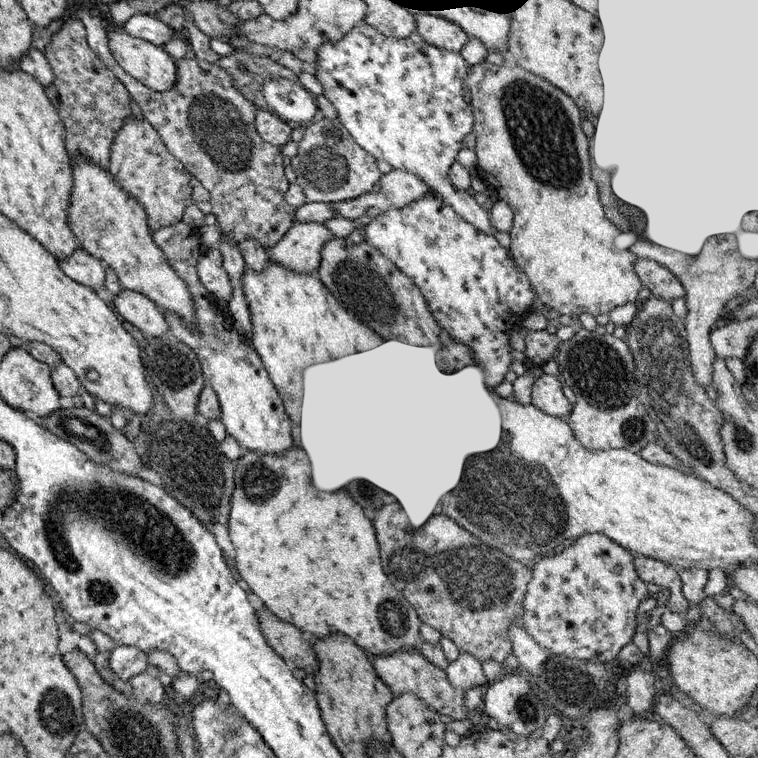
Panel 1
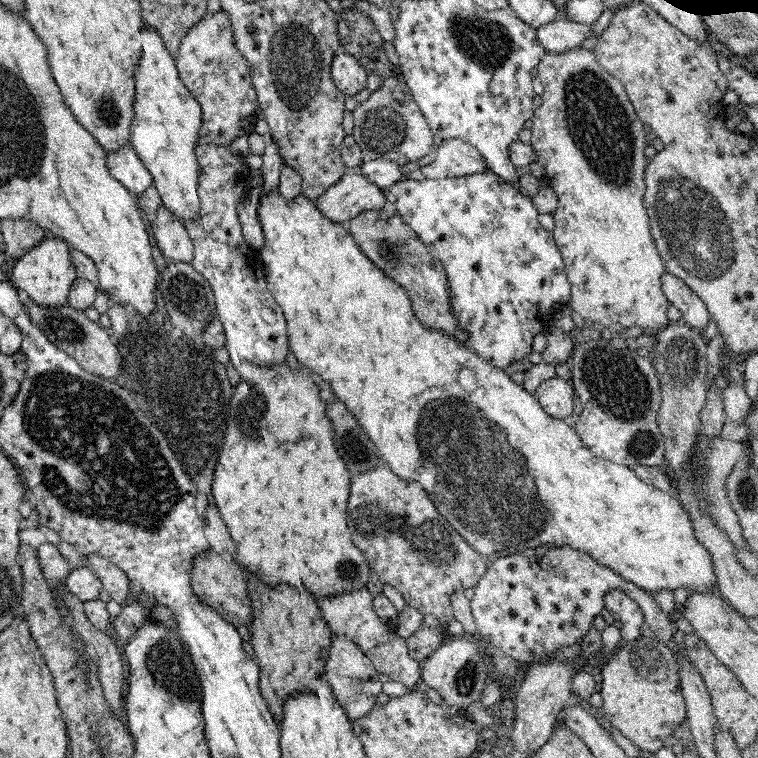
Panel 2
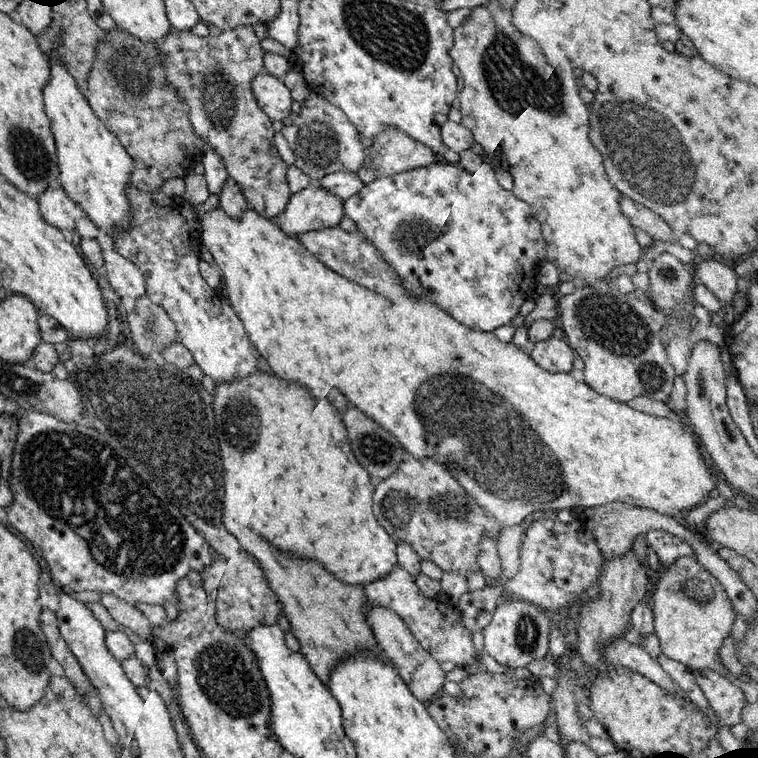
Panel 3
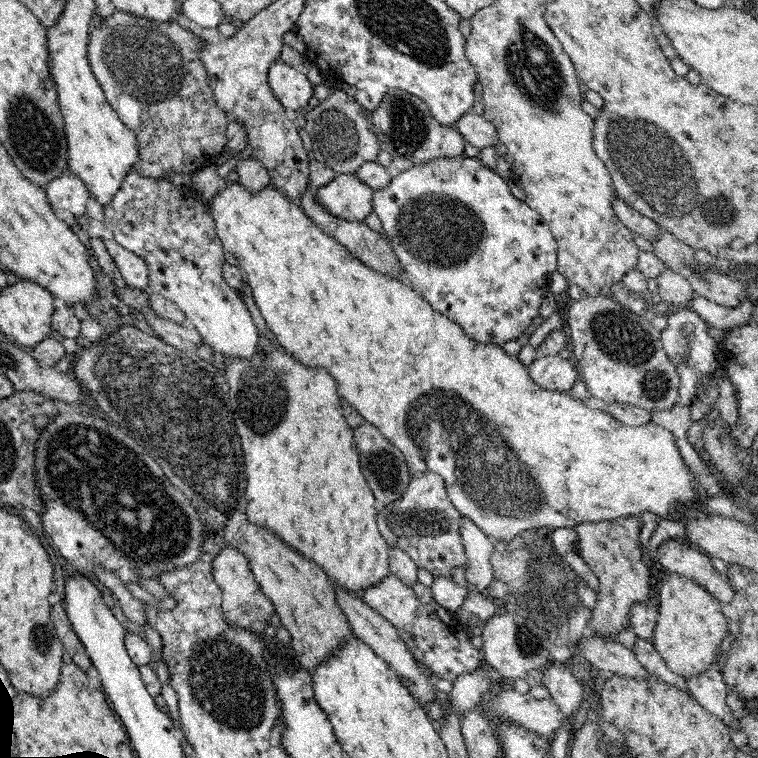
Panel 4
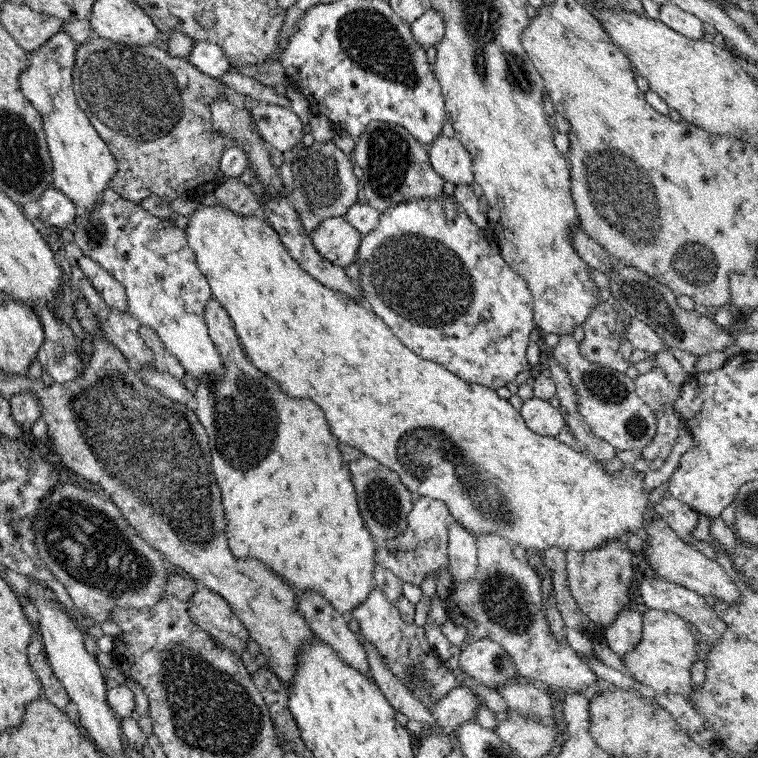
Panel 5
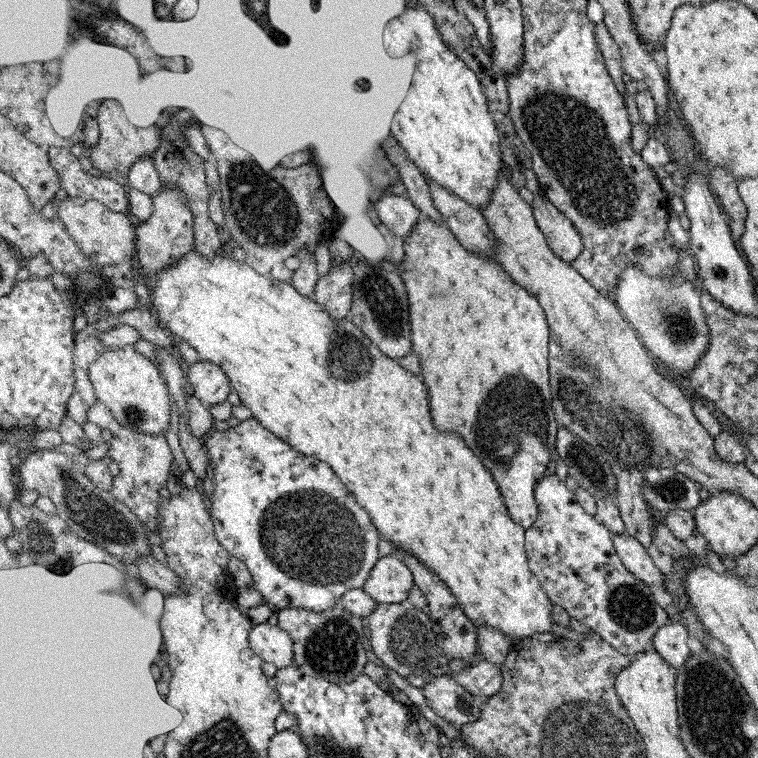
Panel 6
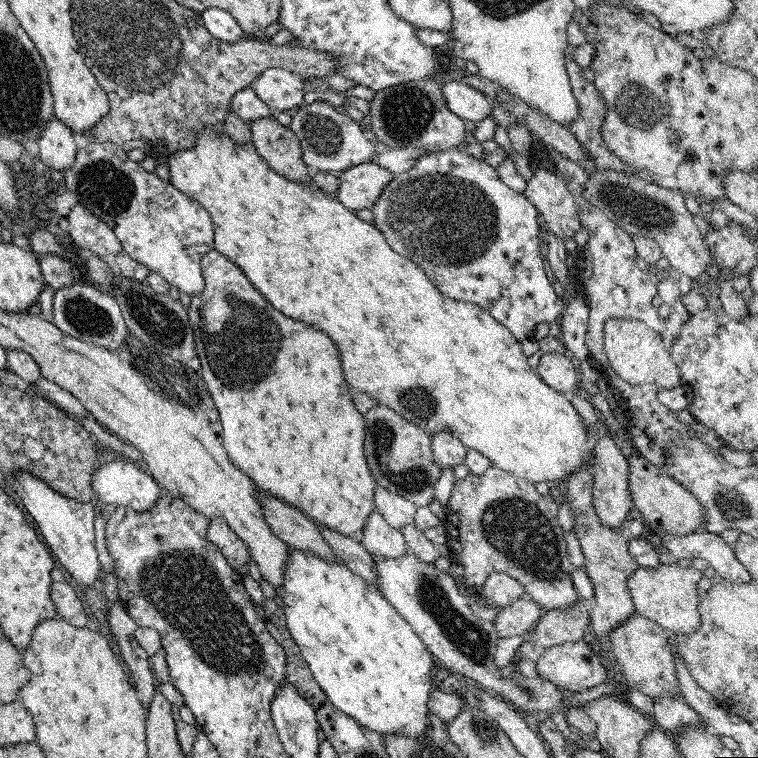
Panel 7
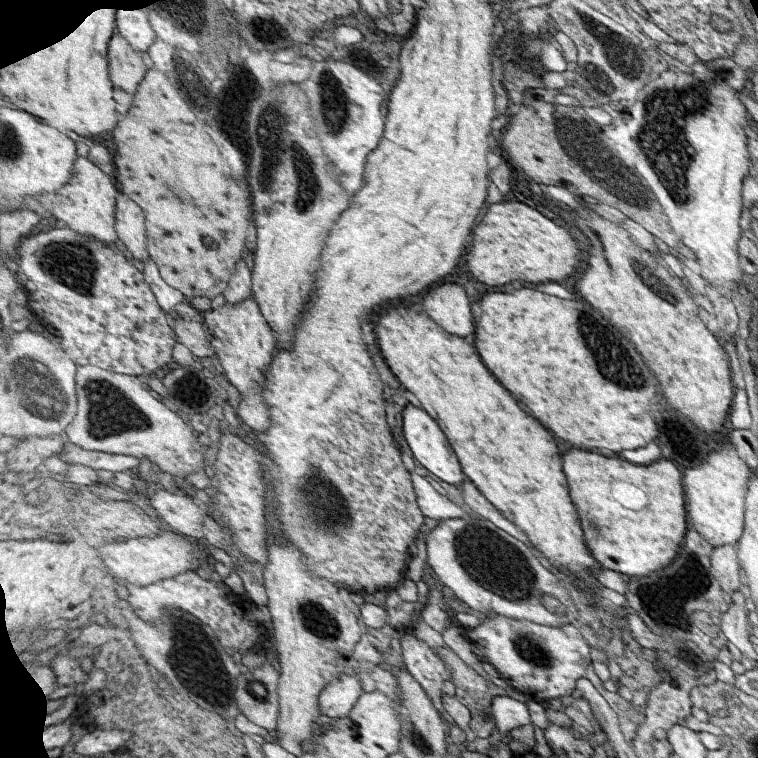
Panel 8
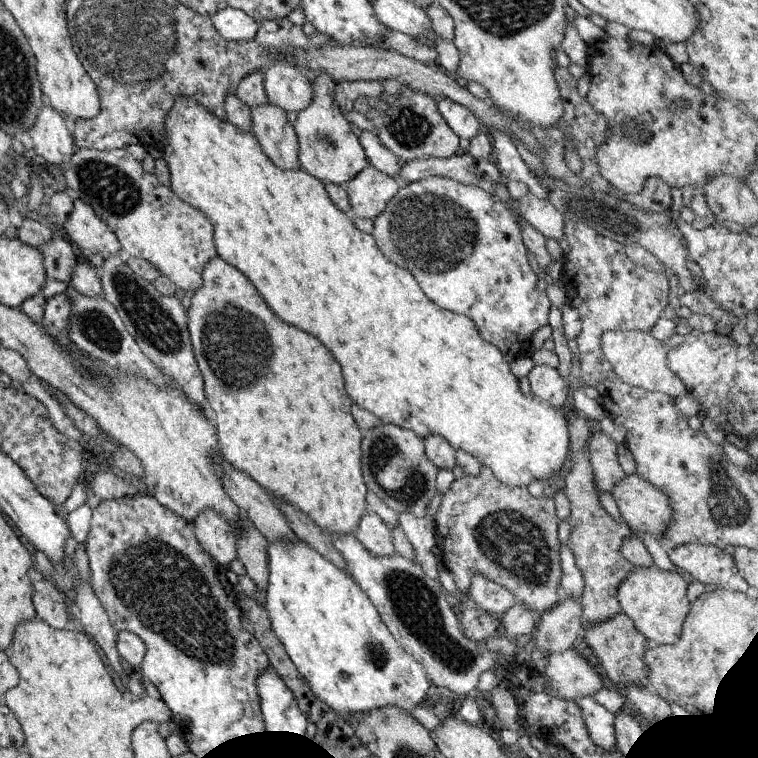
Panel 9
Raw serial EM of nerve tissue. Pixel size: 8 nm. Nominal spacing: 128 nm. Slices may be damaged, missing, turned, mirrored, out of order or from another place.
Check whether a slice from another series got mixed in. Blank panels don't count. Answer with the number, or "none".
8

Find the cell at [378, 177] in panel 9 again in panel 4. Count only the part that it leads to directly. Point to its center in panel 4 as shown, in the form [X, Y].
[348, 197]

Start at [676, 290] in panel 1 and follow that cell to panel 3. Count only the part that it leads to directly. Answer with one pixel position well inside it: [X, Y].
[642, 218]

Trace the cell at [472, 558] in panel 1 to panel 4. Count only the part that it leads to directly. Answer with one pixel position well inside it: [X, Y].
[425, 524]

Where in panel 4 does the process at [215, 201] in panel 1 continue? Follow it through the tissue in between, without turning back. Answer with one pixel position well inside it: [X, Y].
[237, 68]

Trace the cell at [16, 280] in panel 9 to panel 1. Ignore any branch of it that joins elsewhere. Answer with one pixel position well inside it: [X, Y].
[24, 383]

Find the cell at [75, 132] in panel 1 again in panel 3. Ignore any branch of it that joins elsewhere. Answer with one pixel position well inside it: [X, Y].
[72, 36]

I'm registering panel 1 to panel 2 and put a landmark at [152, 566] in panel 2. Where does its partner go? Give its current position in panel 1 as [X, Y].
[191, 629]

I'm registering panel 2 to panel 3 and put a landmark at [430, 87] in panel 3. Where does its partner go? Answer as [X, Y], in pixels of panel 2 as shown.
[504, 97]

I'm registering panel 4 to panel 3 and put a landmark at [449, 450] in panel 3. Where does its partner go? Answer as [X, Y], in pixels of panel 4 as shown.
[443, 472]

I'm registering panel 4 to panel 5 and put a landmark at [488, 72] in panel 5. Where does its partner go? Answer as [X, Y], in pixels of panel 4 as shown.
[519, 55]

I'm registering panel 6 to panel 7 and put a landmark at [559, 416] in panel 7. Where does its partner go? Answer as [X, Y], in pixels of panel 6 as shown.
[213, 334]

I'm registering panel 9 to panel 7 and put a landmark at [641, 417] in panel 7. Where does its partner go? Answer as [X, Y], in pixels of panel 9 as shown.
[643, 427]

